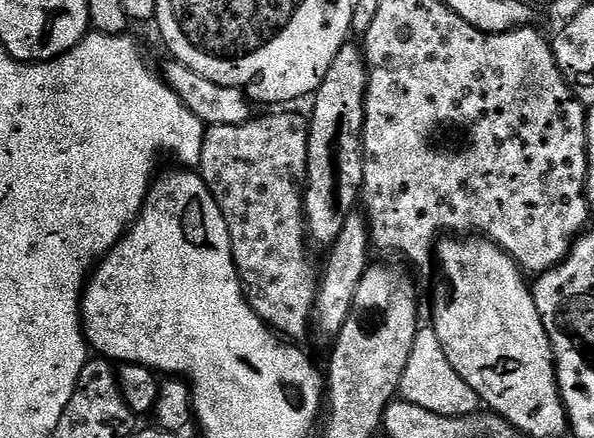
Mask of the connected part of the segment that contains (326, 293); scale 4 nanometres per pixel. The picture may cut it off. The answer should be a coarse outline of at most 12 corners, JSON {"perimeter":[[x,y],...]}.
{"perimeter":[[369,220],[343,221],[319,275],[315,331],[341,332],[371,262]]}

